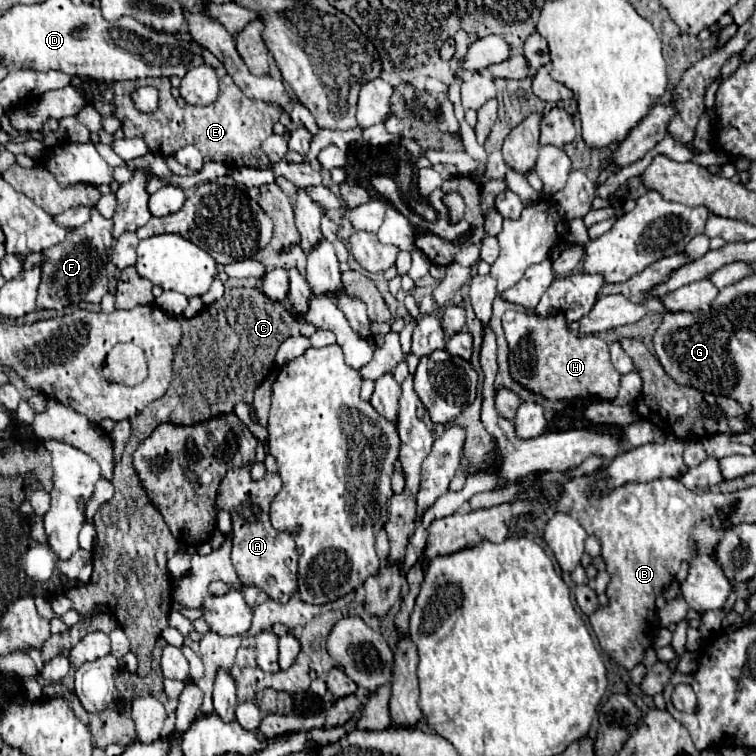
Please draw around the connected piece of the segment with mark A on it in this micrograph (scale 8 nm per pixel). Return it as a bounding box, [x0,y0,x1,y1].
[216,467,298,603]

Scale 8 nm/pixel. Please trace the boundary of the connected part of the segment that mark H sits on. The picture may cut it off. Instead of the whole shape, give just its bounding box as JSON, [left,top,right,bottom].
[502,311,620,401]

